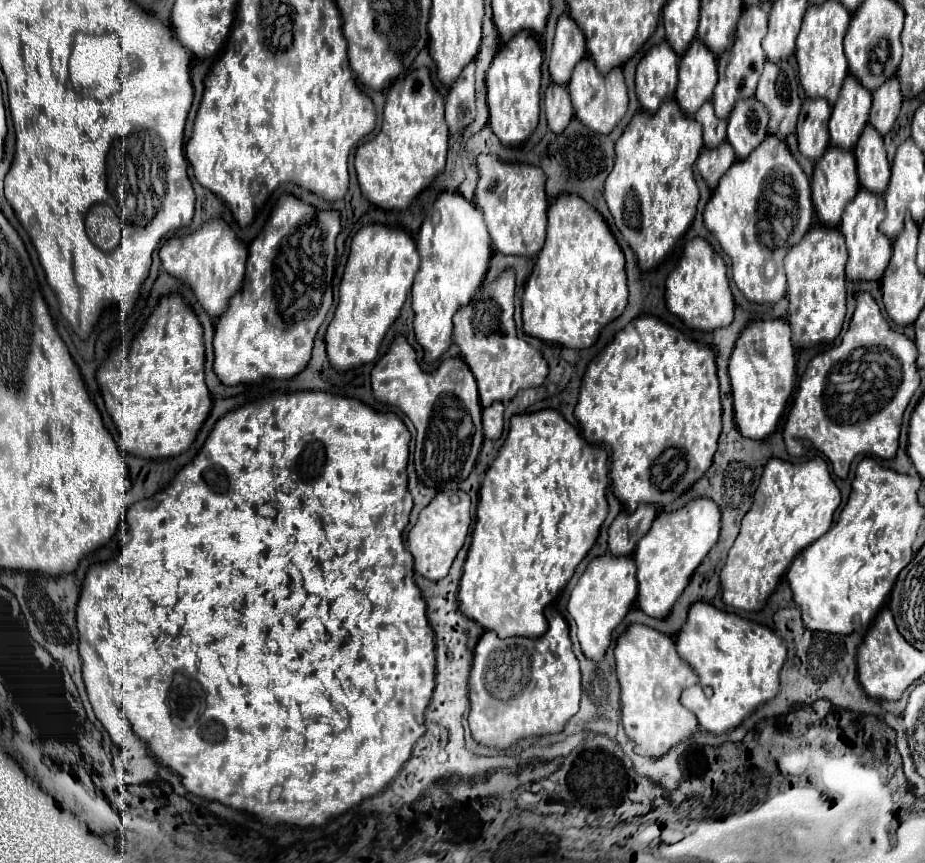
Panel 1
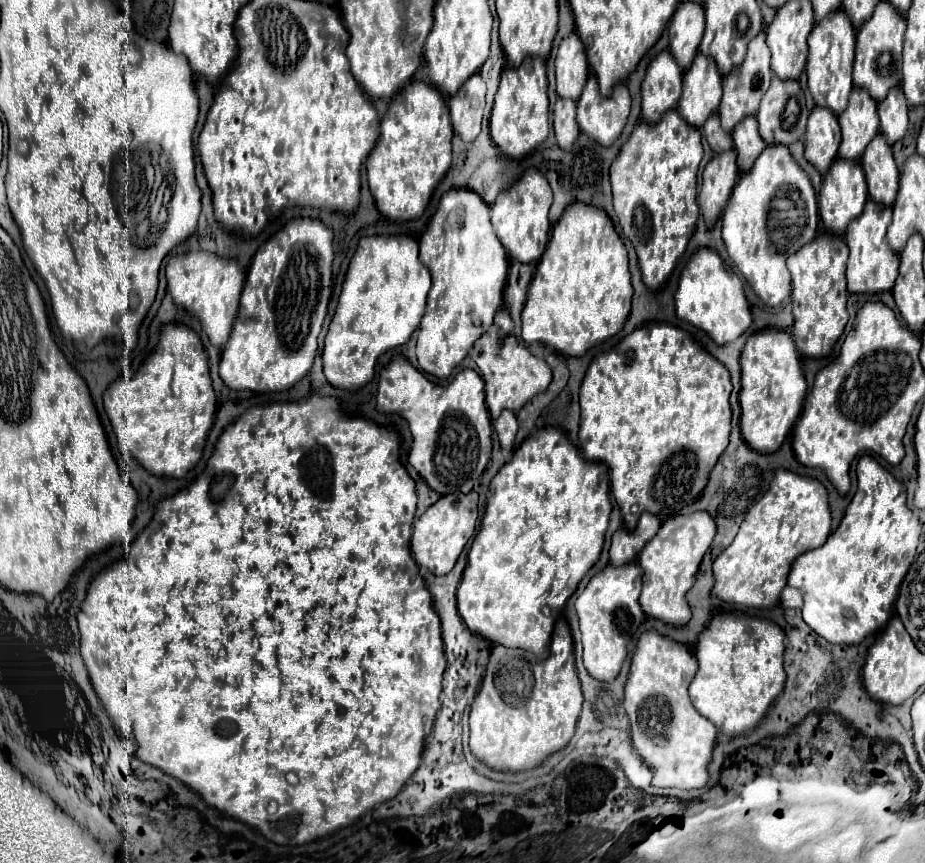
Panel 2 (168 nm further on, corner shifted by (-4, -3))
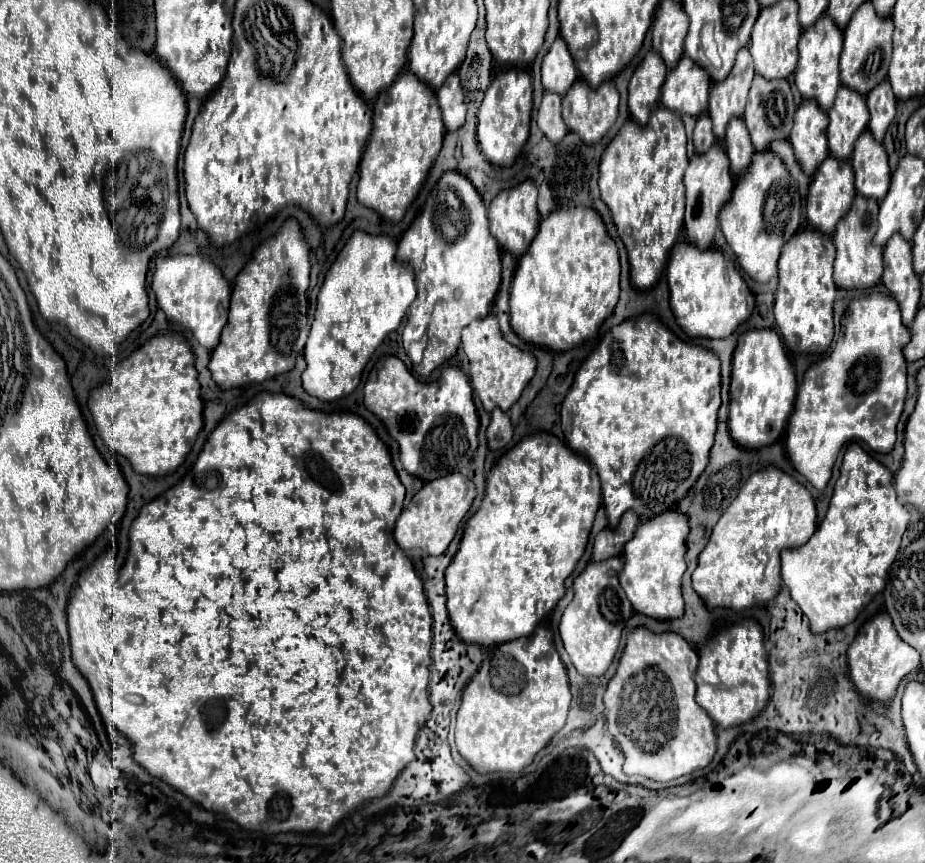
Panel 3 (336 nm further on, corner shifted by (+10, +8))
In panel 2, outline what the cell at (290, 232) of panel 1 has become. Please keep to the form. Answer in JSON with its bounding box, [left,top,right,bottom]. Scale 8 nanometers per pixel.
[219,218,333,392]

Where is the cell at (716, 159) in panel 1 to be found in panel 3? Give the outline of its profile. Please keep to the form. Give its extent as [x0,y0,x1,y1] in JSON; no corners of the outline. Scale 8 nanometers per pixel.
[685,143,735,249]

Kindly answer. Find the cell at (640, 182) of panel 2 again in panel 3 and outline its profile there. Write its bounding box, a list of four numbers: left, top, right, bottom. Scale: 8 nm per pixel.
[601,107,687,289]

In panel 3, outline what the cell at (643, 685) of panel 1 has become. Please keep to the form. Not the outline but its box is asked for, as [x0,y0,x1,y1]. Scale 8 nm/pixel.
[605,627,717,781]

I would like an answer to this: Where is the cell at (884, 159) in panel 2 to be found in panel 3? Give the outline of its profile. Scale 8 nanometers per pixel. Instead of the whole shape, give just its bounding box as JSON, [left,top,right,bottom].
[851,129,891,201]

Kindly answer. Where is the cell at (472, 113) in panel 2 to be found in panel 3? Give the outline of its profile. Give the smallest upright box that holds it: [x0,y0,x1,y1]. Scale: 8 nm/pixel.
[437,73,467,131]

